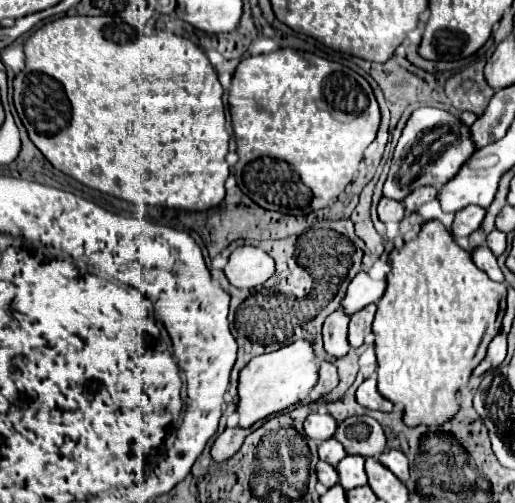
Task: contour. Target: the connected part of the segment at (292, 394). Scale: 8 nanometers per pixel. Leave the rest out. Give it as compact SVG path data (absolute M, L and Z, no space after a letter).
M296 340L276 352L252 358L240 372L238 384L238 426L250 428L266 416L278 414L288 406L300 402L318 382L318 362L310 340Z

